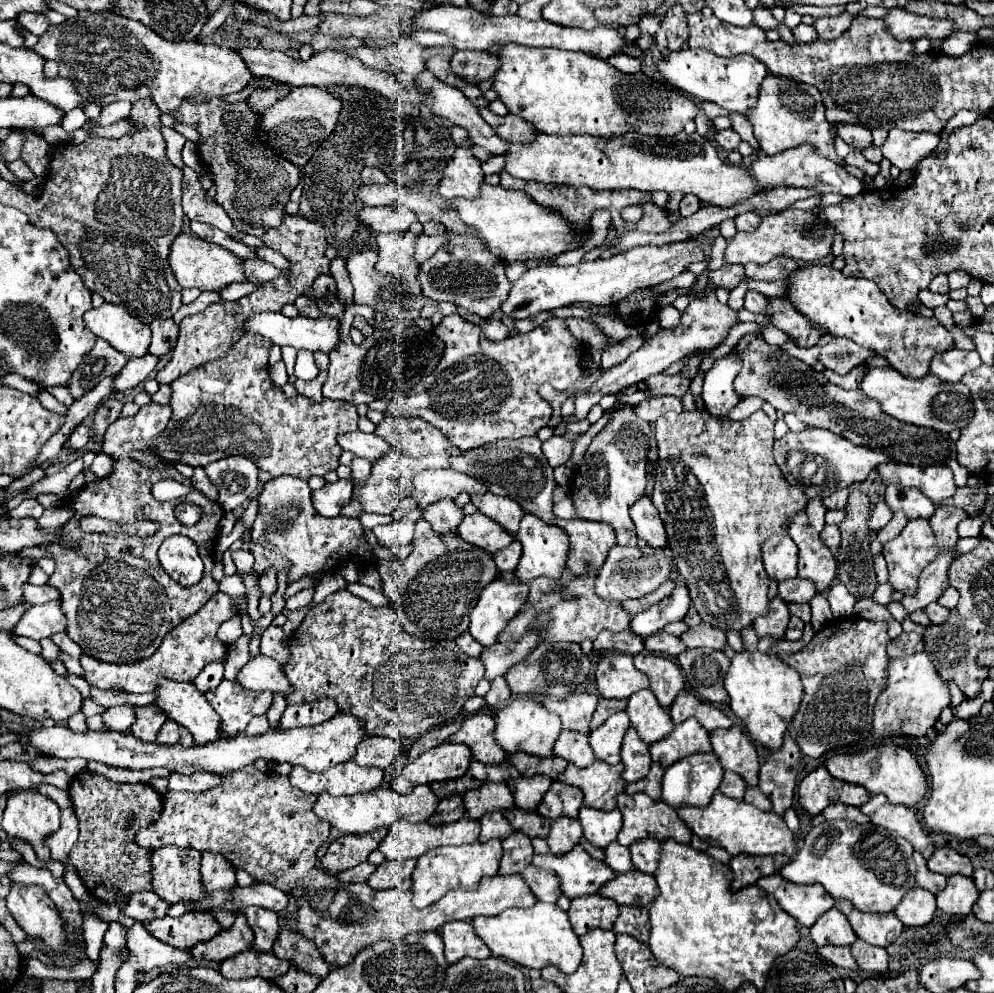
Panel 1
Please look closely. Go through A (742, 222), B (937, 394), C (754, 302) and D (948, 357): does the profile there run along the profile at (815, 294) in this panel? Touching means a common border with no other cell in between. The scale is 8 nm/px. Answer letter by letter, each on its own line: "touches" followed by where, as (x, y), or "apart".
A: apart
B: touches (906, 374)
C: apart
D: touches (934, 356)

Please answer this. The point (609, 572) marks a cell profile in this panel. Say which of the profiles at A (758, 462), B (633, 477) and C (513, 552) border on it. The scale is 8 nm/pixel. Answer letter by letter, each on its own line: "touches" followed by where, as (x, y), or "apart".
A: touches (671, 560)
B: touches (627, 545)
C: apart

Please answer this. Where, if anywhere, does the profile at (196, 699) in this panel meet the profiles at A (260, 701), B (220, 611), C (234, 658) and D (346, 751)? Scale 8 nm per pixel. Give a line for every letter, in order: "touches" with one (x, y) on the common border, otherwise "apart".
A: touches (215, 714)
B: touches (170, 678)
C: apart
D: touches (211, 741)

